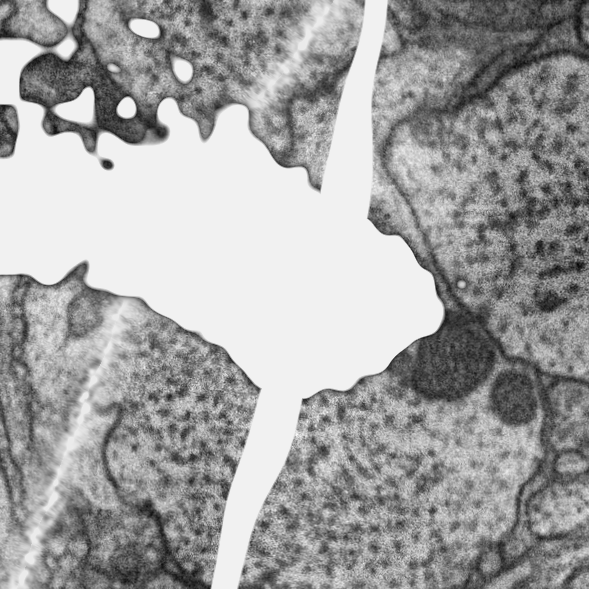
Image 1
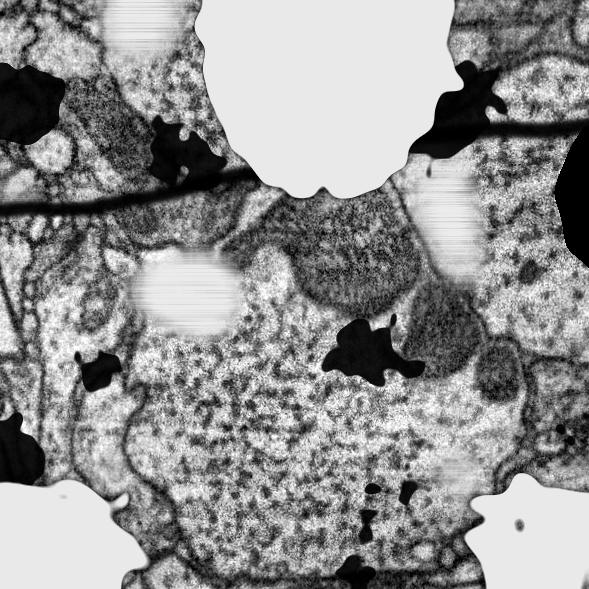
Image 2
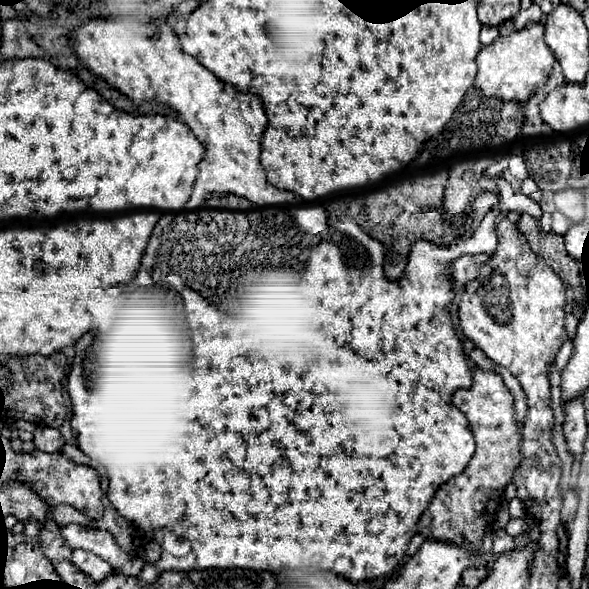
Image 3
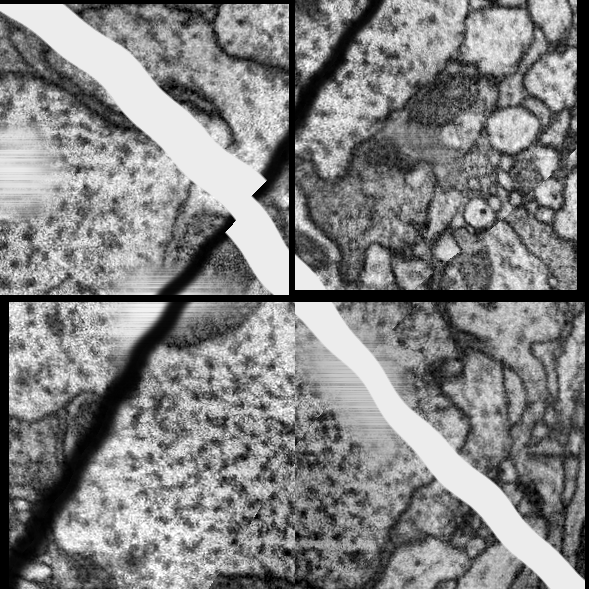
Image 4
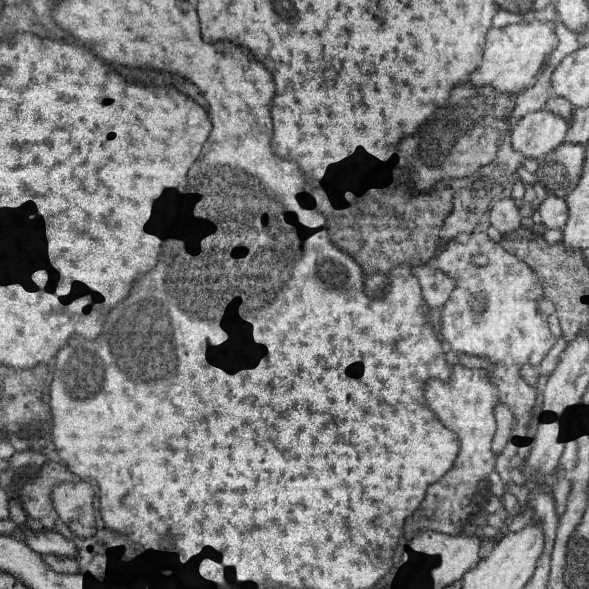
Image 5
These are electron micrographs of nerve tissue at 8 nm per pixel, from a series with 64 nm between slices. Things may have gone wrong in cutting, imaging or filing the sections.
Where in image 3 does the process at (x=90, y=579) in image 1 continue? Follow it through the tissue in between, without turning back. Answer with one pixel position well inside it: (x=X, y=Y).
(x=472, y=578)

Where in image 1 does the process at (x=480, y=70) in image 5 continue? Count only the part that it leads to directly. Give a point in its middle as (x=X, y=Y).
(x=38, y=20)

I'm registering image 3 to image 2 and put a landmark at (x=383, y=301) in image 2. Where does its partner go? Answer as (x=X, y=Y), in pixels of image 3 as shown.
(x=215, y=301)

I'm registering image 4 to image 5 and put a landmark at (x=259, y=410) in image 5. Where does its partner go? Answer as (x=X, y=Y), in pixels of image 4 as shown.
(x=226, y=430)

